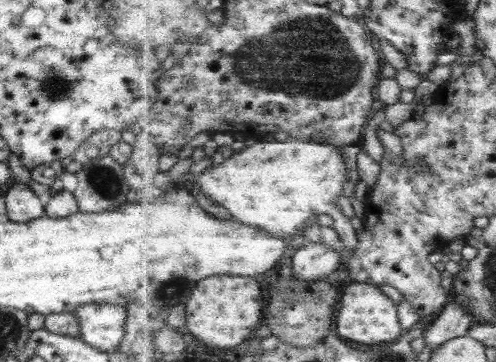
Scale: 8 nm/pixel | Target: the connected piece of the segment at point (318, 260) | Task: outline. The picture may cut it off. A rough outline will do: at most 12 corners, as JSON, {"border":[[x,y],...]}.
{"border":[[305,242],[292,257],[297,279],[320,281],[344,267],[325,243]]}

